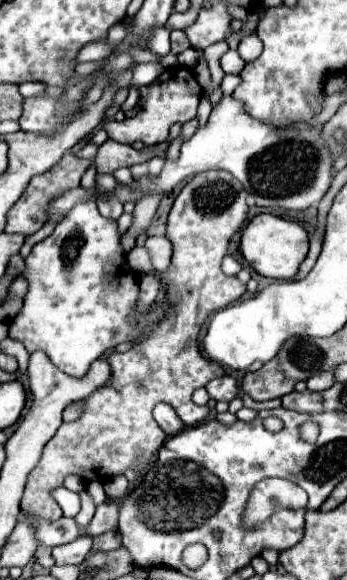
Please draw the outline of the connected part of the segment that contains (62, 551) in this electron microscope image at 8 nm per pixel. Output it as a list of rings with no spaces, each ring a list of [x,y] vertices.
[[[82,536],[70,544],[52,548],[52,556],[54,556],[56,564],[82,564],[82,560],[90,552],[90,548],[92,548],[92,538]]]

